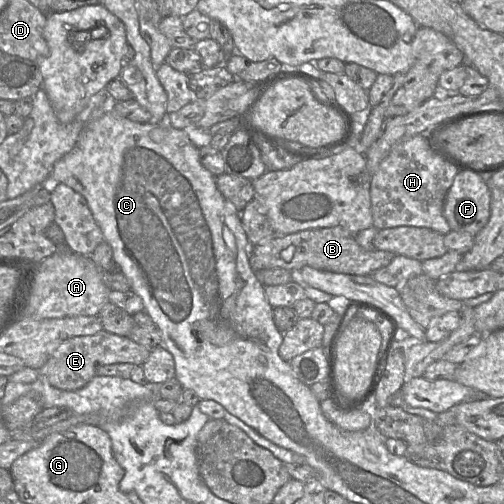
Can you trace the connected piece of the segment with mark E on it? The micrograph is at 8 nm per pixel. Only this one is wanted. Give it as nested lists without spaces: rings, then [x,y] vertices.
[[[102,329],[93,335],[75,336],[64,340],[39,369],[39,373],[53,387],[74,391],[91,381],[98,366],[116,363],[132,363],[142,366],[151,350],[134,342],[128,336],[116,335]]]

